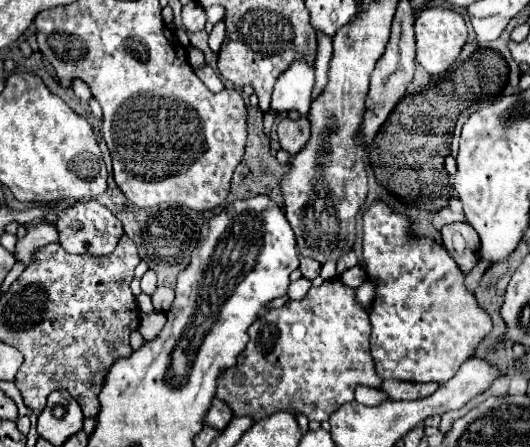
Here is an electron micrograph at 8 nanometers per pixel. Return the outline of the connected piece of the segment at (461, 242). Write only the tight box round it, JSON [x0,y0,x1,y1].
[440,222,478,274]

